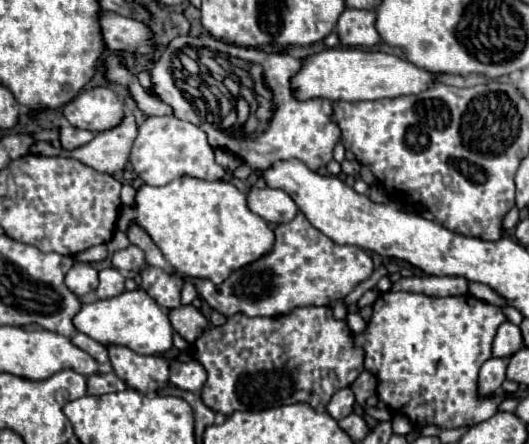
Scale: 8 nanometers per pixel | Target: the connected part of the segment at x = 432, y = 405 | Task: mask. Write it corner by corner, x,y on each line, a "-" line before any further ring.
383,292
379,294
379,298
375,300
373,304
373,316
371,316
371,322
365,330
365,334
357,334
355,336
355,344
357,346
363,346
365,348
365,370
373,372
379,380
379,388
377,388
377,394
379,394
379,400
383,400
393,412
403,412
403,414
409,414
415,422
419,422
419,428
421,424
437,424
437,426
447,426
447,428
461,428
461,426
473,426
473,424
479,424
487,418
491,418
495,412
497,412
497,406
505,400
505,394
503,396
489,396
489,398
477,398
477,374
479,374
479,368
485,360
491,358
491,342
493,342
493,336
497,332
497,328
507,320
507,316
503,314
501,308
493,306
493,304
487,304
483,300
477,300
473,296
449,296
449,298
431,298
431,296
425,296
425,294
415,294
415,292

